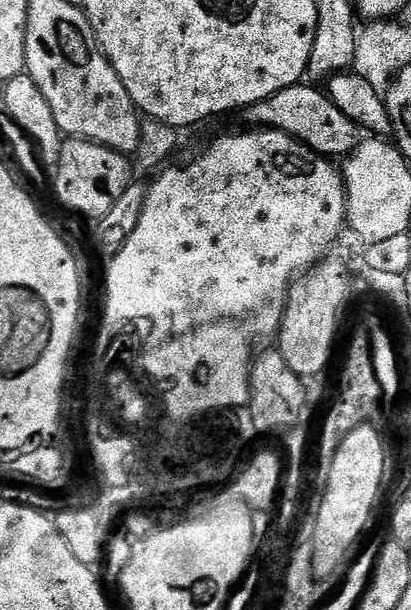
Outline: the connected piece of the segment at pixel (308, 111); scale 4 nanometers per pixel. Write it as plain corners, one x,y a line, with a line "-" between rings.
307,84
290,85
269,99
249,105
242,110
241,117
251,127
280,129
328,159
346,158
361,140
359,126
353,123
353,119
349,119
349,115
345,115
345,111
341,111
341,107
337,107
337,103
331,101
322,88
314,89

